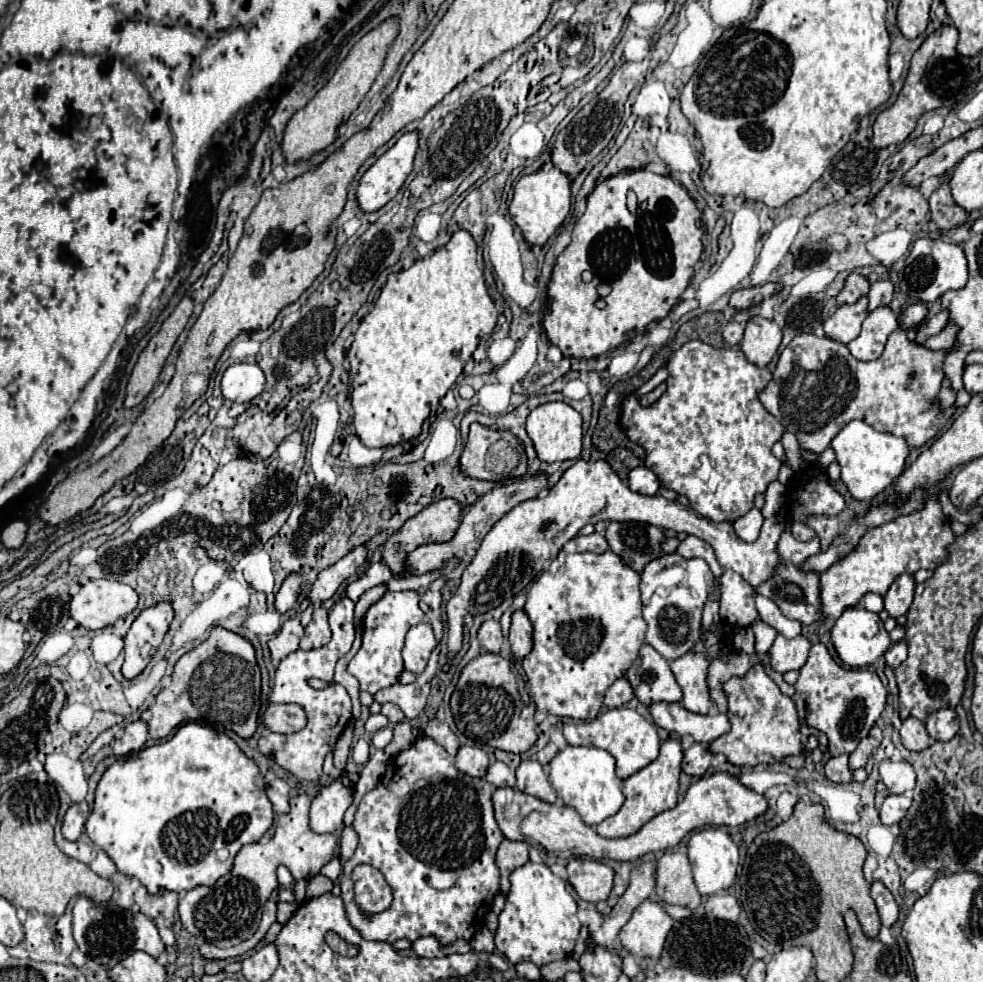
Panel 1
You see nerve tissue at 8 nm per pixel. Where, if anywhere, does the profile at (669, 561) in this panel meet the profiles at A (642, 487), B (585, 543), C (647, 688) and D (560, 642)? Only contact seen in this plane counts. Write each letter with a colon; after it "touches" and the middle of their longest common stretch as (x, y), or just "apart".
A: apart
B: apart
C: touches (657, 651)
D: touches (641, 609)

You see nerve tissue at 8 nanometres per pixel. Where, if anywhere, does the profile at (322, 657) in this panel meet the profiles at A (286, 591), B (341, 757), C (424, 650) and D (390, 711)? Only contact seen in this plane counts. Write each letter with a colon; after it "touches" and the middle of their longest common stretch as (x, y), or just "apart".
A: apart
B: touches (337, 739)
C: apart
D: apart

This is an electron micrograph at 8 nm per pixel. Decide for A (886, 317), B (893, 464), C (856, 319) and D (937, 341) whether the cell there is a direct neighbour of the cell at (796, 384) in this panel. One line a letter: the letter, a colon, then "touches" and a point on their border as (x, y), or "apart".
A: touches (877, 357)
B: touches (874, 429)
C: touches (835, 341)
D: touches (933, 349)

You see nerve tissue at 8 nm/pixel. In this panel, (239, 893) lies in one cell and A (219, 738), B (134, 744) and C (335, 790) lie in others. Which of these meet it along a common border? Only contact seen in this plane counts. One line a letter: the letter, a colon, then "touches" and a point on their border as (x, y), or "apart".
A: touches (223, 875)
B: apart
C: touches (310, 826)

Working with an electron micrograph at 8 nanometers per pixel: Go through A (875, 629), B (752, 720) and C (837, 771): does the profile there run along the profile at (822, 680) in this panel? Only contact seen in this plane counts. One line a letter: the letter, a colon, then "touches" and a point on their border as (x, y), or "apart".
A: touches (857, 668)
B: touches (796, 710)
C: touches (839, 755)

